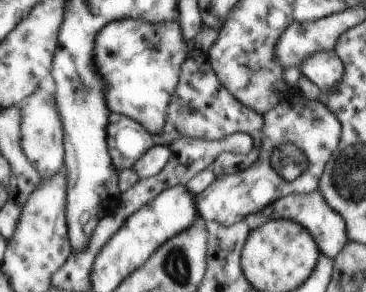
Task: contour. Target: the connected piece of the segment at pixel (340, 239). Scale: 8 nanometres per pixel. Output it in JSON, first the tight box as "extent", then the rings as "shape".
{"extent":[243,190,349,261],"shape":[[[319,190],[309,194],[297,193],[284,196],[269,204],[269,206],[262,208],[259,212],[247,215],[243,222],[253,230],[273,219],[289,219],[304,226],[312,234],[320,254],[324,254],[333,261],[349,241],[346,222],[338,212],[332,209],[332,206],[329,206],[329,203],[323,198]]]}

